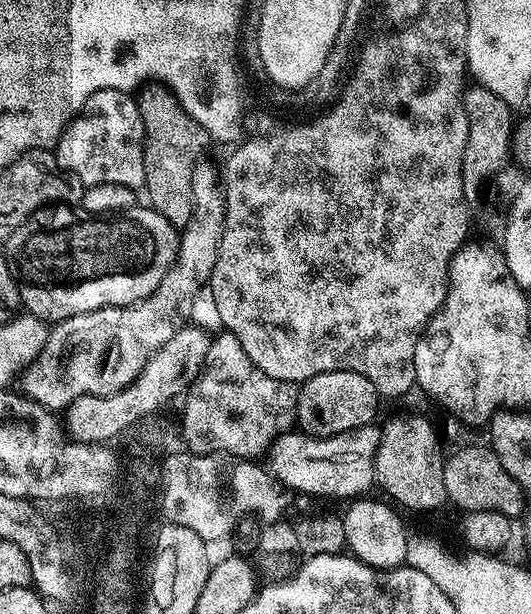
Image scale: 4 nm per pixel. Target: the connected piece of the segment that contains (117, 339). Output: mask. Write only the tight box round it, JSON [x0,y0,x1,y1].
[21,160,226,412]

